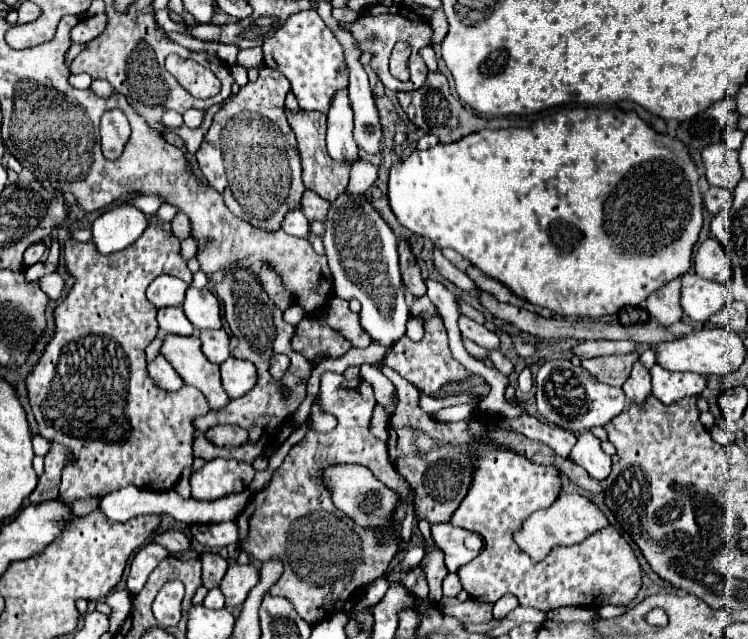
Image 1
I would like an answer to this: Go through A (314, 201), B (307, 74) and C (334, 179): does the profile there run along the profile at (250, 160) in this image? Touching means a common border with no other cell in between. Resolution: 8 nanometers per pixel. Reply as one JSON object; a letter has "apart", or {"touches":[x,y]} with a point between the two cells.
{"A":{"touches":[301,198]},"B":{"touches":[281,73]},"C":{"touches":[296,147]}}

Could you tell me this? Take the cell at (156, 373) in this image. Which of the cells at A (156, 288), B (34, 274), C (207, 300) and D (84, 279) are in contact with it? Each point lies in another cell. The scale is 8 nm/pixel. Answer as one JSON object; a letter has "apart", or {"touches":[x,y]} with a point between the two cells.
{"A":"apart","B":"apart","C":"apart","D":{"touches":[156,385]}}

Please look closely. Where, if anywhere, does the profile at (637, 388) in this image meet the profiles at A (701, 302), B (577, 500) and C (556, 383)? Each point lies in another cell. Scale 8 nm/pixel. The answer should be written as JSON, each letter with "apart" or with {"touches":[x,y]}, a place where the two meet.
{"A":"apart","B":"apart","C":{"touches":[624,394]}}

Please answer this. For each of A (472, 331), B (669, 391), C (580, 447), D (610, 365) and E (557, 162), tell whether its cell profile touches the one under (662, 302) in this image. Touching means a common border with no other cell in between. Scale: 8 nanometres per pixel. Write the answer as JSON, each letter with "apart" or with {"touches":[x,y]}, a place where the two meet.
{"A":"apart","B":"apart","C":"apart","D":"apart","E":{"touches":[660,288]}}

